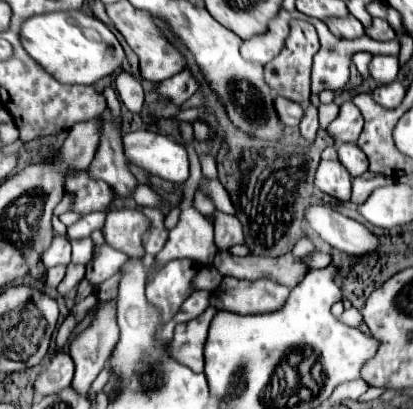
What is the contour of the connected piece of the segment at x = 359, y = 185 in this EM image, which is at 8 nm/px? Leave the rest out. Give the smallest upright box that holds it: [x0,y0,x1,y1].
[351,174,393,204]

